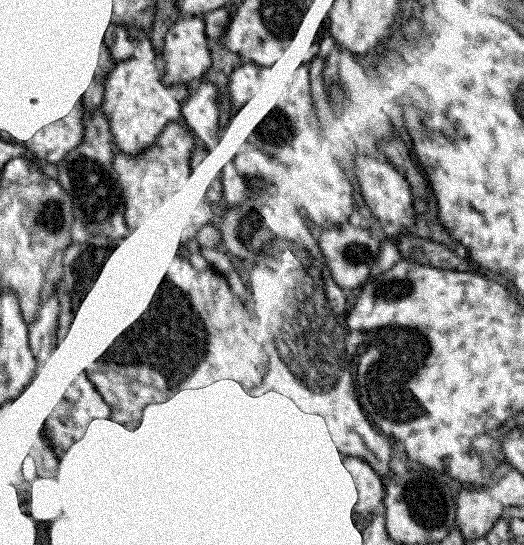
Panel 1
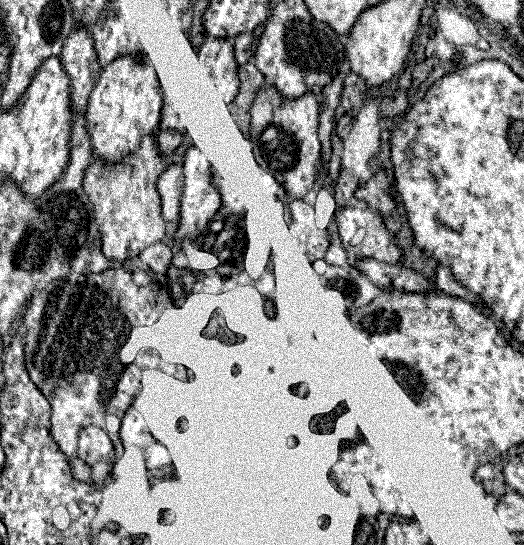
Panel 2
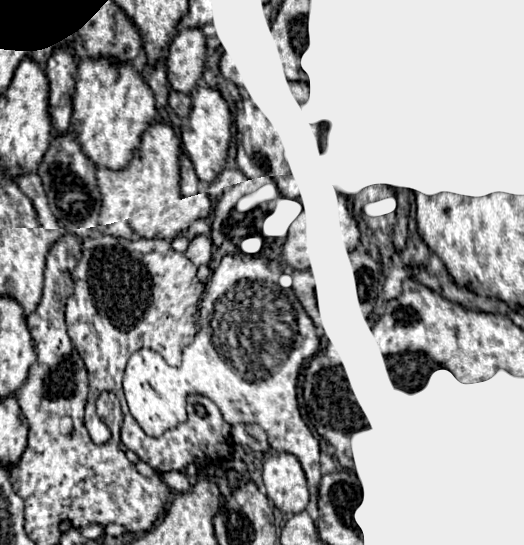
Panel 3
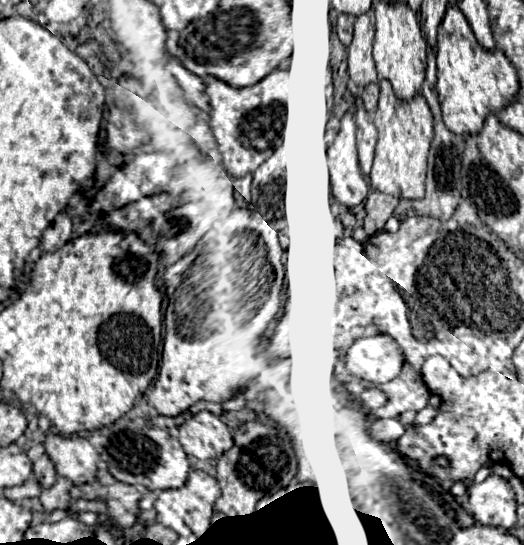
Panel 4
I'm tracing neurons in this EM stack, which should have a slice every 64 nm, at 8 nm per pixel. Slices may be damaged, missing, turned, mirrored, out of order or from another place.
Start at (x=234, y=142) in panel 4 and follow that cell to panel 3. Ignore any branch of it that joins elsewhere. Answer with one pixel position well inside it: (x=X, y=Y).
(x=265, y=145)

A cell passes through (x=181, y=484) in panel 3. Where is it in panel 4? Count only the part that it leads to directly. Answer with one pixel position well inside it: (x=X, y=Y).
(x=384, y=430)

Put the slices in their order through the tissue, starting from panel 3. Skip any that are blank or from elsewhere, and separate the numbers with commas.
3, 1, 2, 4

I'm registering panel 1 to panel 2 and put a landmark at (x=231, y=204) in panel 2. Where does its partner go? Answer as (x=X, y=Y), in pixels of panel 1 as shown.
(x=244, y=162)

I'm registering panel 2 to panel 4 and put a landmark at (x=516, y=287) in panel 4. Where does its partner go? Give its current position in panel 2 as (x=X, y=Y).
(x=28, y=336)

